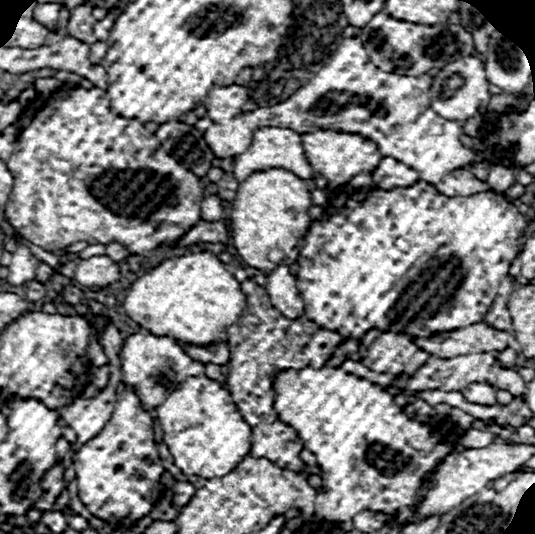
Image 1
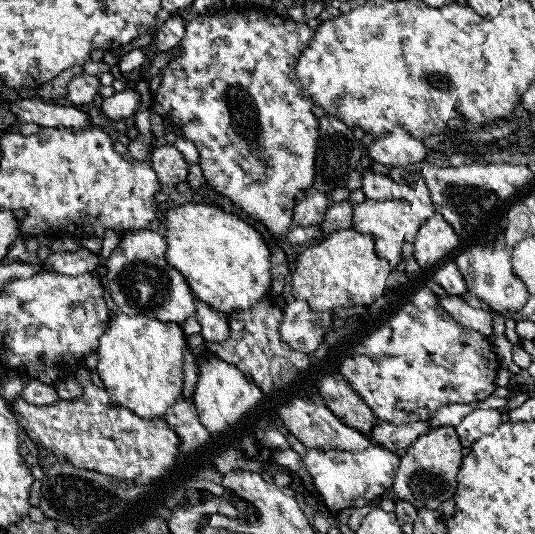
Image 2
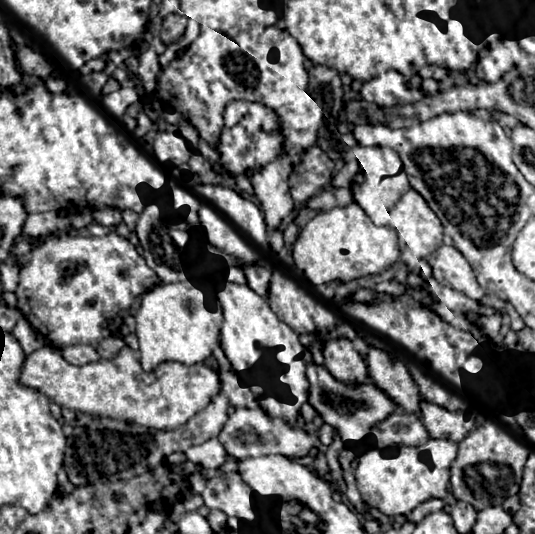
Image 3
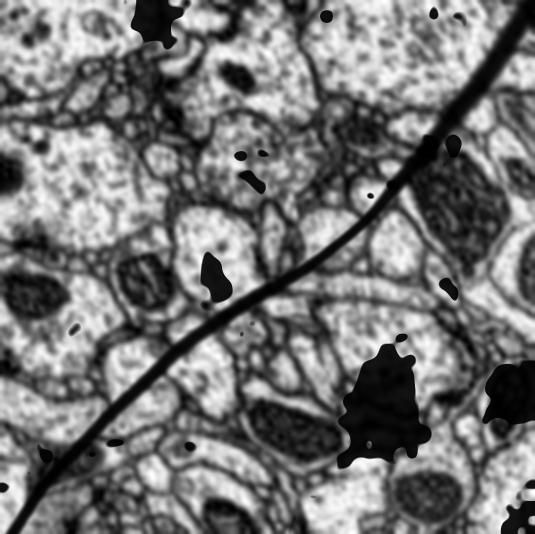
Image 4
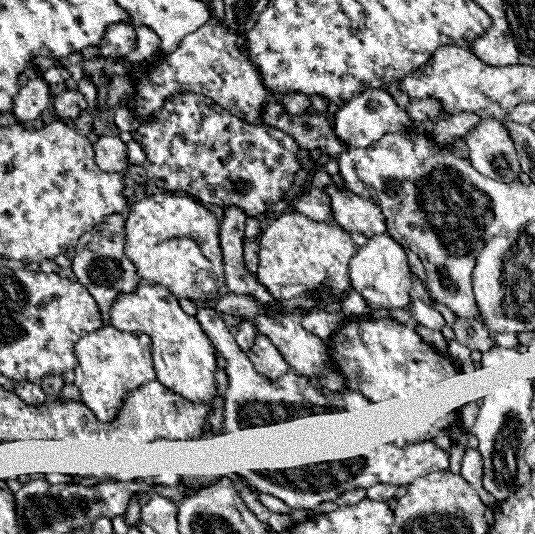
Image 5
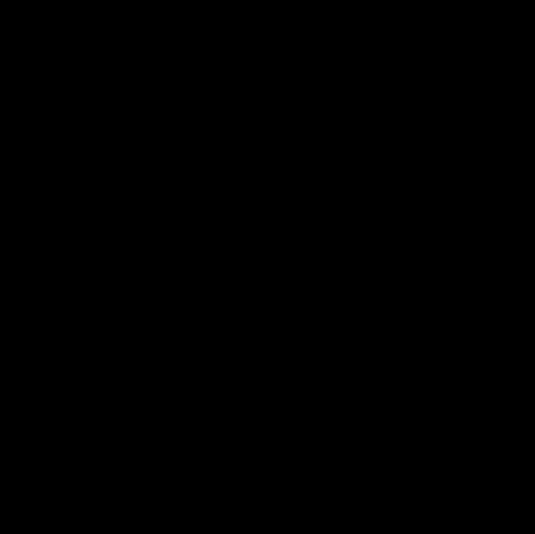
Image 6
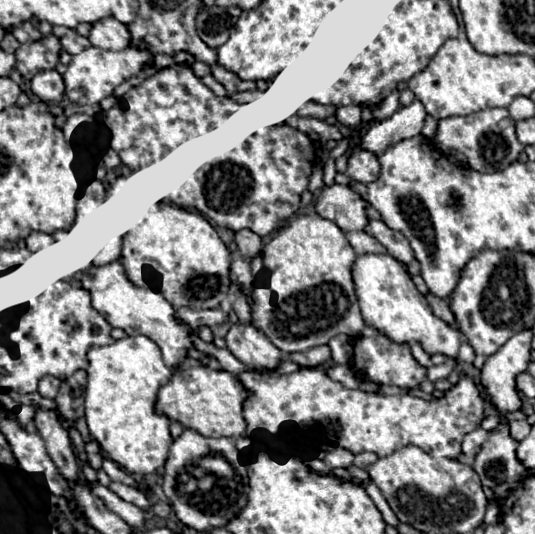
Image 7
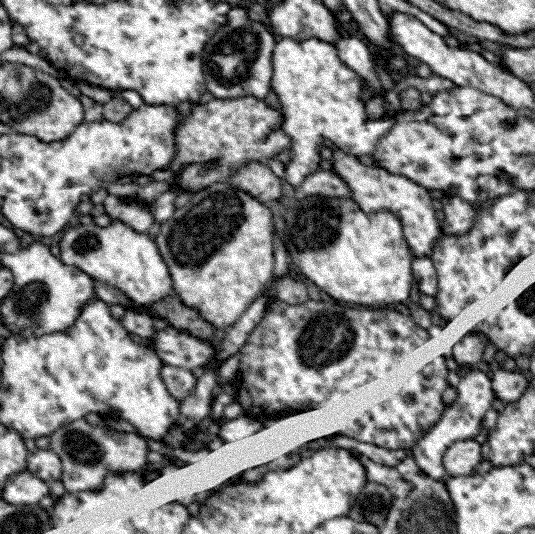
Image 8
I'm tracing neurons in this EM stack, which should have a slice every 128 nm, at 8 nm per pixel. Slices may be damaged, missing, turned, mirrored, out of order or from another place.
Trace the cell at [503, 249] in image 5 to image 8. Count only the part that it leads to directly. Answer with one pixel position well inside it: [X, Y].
[45, 299]

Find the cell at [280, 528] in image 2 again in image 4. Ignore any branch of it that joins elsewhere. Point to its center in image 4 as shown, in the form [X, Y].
[233, 516]

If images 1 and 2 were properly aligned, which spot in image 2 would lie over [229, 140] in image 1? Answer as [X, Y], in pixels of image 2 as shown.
[370, 179]

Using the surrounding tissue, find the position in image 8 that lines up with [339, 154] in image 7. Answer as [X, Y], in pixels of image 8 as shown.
[220, 398]

